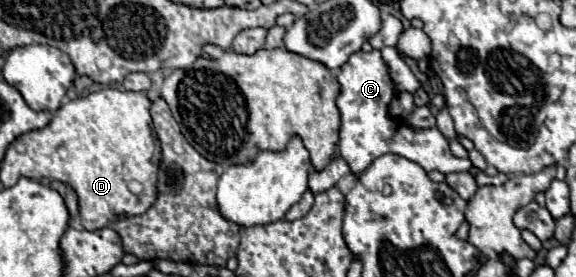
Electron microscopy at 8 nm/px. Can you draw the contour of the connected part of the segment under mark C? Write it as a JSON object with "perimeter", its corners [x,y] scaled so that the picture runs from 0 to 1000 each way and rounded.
{"perimeter":[[[618,184],[587,256],[587,300],[590,300],[590,343],[587,343],[587,394],[597,444],[597,466],[590,466],[590,516],[587,545],[594,574],[601,574],[608,617],[615,632],[628,632],[635,603],[649,574],[670,552],[694,560],[701,574],[712,574],[736,603],[743,625],[760,610],[764,625],[792,625],[792,617],[816,617],[819,588],[816,574],[788,567],[781,545],[781,509],[760,473],[760,458],[719,473],[712,451],[705,451],[701,430],[684,430],[674,401],[674,379],[681,365],[684,300],[674,256],[674,235],[667,227],[660,184]]]}

